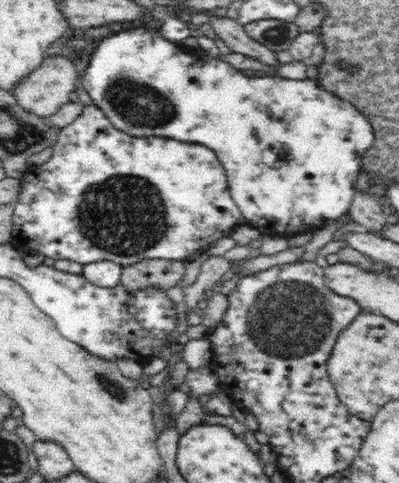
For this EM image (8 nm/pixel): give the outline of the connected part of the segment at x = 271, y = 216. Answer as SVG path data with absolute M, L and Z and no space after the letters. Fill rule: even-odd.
M144 25L144 27L124 29L120 33L114 33L110 37L100 39L92 51L88 53L88 65L86 65L86 69L84 69L81 75L82 87L93 99L93 105L104 112L110 124L114 128L126 133L126 135L136 137L158 135L158 137L192 141L192 143L202 143L204 146L212 147L212 150L218 153L218 159L222 162L227 175L230 195L240 208L246 224L258 229L264 235L278 235L290 238L298 233L312 232L313 229L326 223L328 219L335 220L348 212L352 205L352 199L356 195L356 181L358 181L358 176L360 175L362 157L368 151L368 148L373 145L375 139L373 126L369 122L368 117L366 117L366 114L356 109L356 106L352 105L348 100L344 100L339 95L324 89L316 79L289 79L280 76L250 77L244 75L242 70L235 68L220 57L212 57L204 51L203 48L200 49L198 59L196 60L196 57L190 55L184 45L180 47L176 42L162 37L156 27ZM270 151L272 153L274 151L292 151L292 153L274 153L274 155L278 155L278 161L282 161L282 167L276 169L276 167L270 167L264 161L264 159L268 159Z

